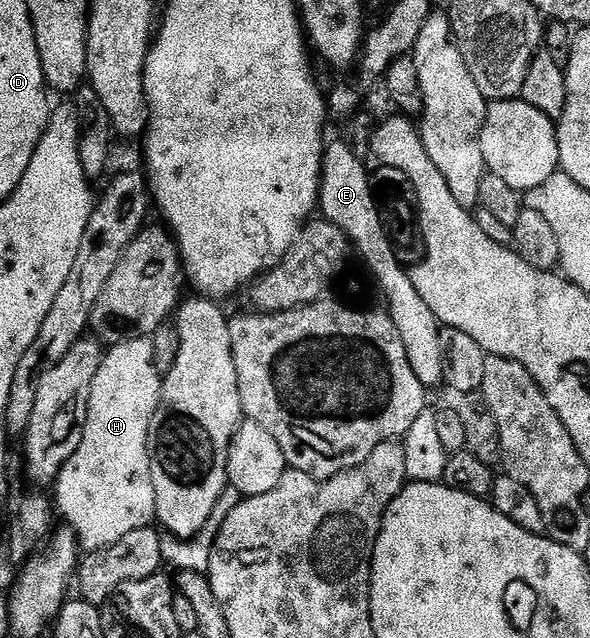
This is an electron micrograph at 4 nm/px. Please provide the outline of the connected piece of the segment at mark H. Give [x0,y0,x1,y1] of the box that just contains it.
[54,341,162,552]

